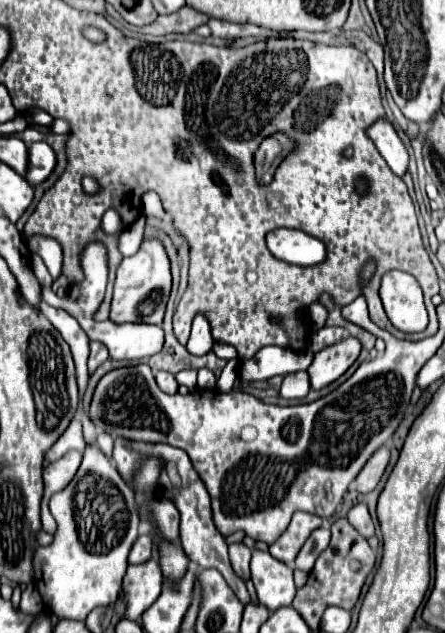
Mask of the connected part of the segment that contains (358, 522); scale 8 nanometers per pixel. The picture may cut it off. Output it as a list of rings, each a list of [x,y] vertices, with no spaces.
[[[357,503],[355,507],[351,507],[347,519],[351,521],[351,525],[353,525],[363,537],[369,539],[371,535],[375,535],[375,523],[373,523],[371,513],[369,513],[369,509],[367,509],[365,503]]]

